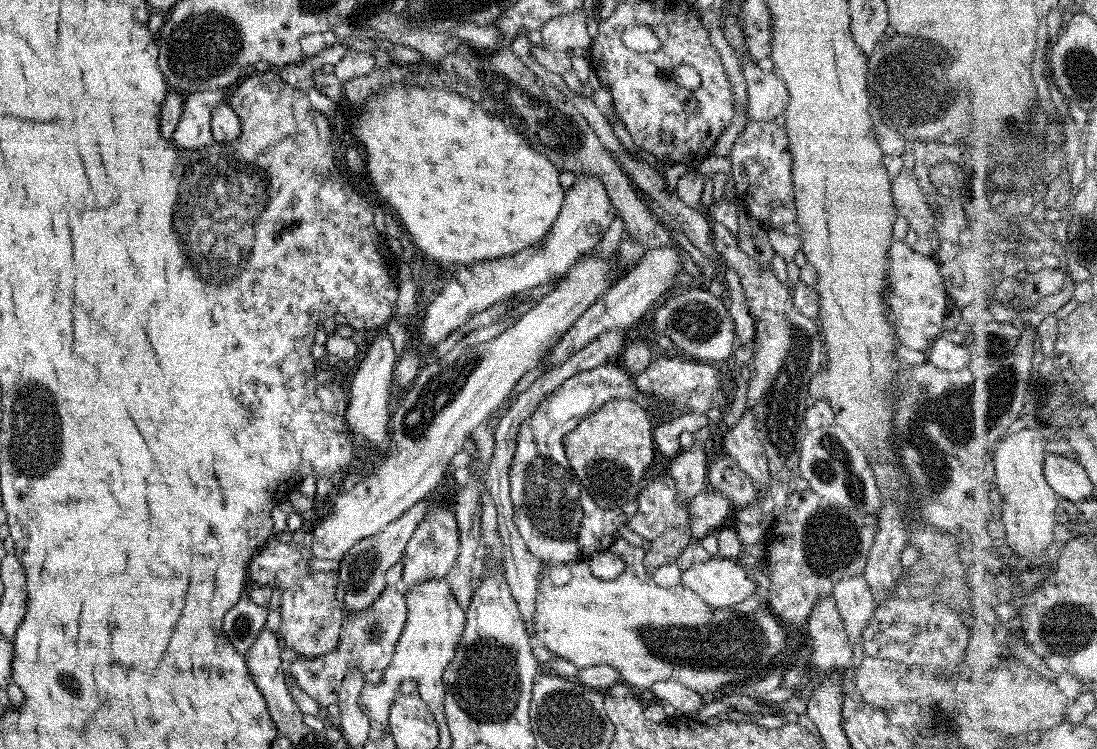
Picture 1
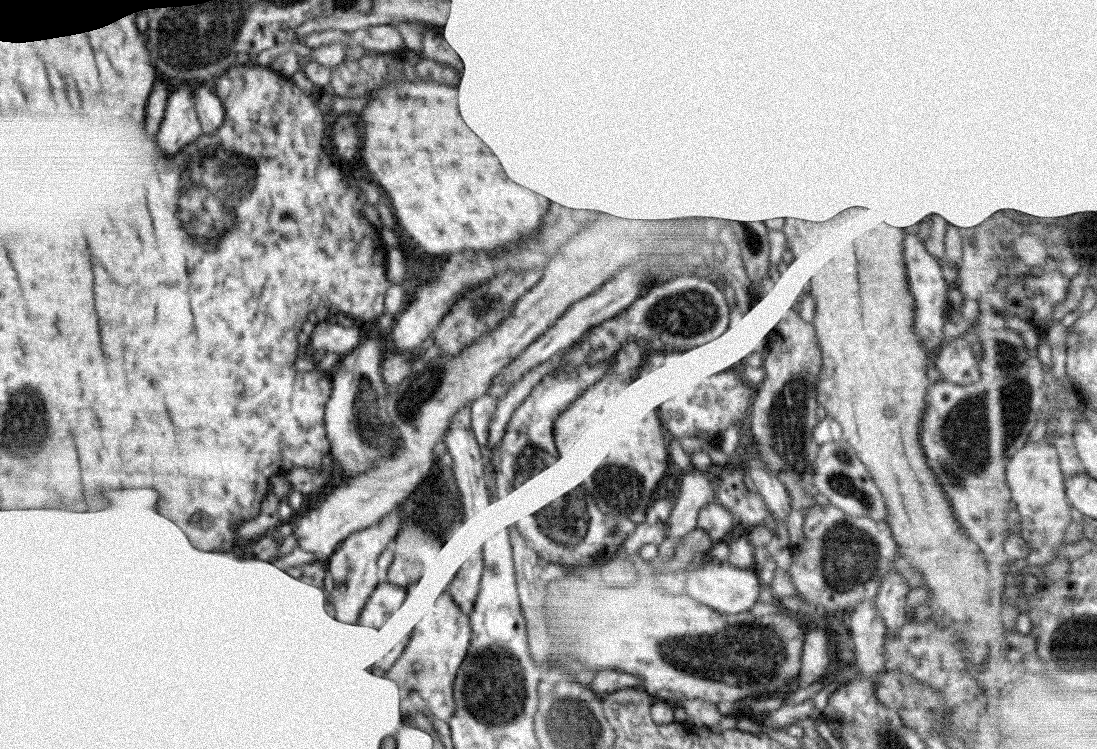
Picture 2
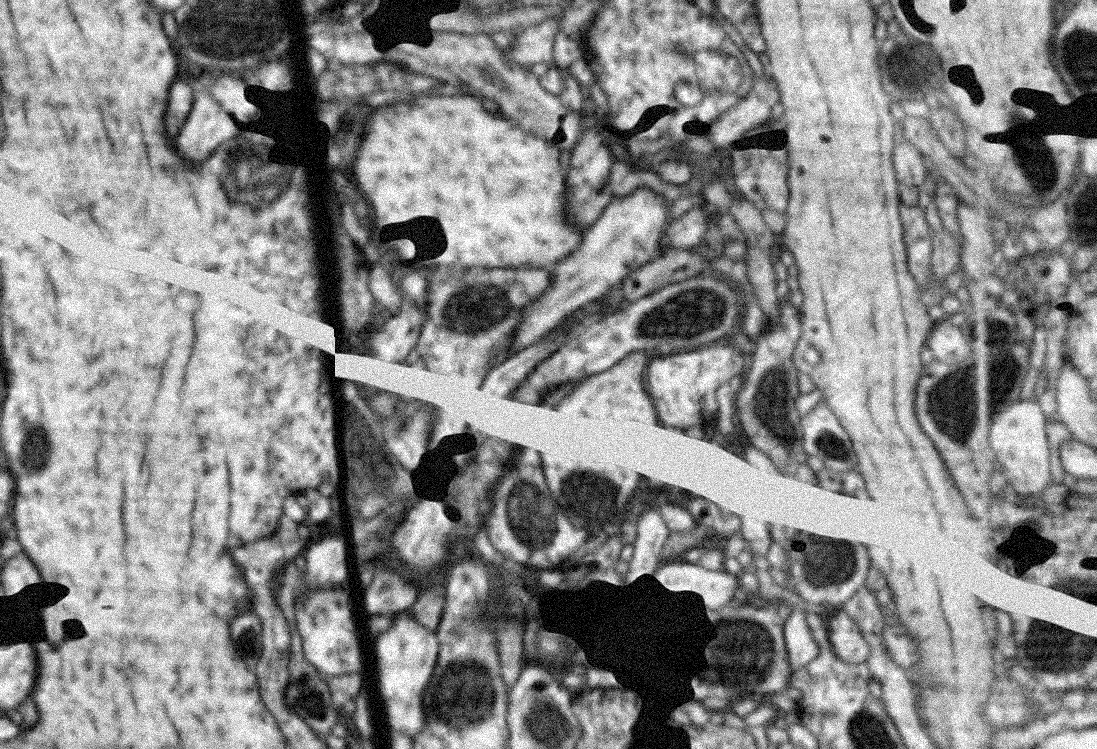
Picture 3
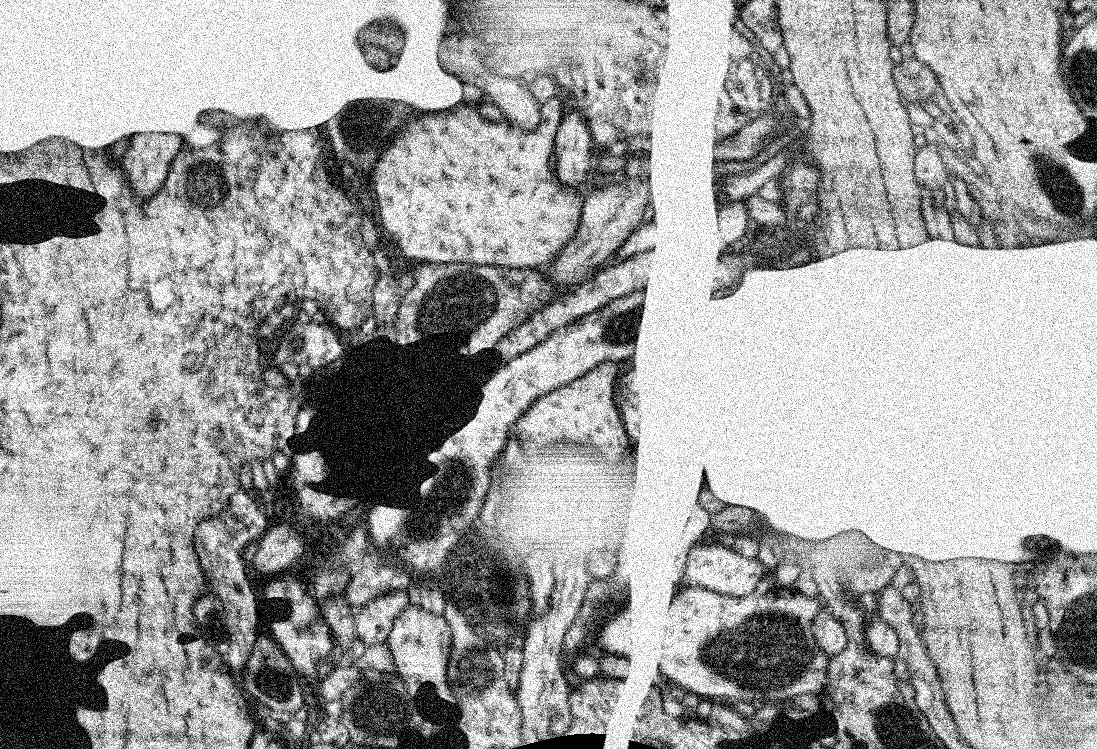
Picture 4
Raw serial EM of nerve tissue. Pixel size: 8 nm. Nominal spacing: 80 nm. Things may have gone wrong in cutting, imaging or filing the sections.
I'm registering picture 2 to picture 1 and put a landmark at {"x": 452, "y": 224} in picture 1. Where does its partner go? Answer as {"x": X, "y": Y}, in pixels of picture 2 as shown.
{"x": 439, "y": 211}

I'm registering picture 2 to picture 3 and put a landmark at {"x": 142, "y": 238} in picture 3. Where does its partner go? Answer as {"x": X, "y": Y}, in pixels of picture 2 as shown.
{"x": 116, "y": 244}

